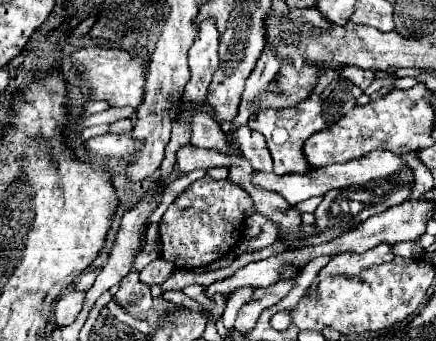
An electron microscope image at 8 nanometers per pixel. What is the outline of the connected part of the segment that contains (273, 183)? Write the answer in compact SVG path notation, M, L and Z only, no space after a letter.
M375 150L371 154L367 154L365 158L359 158L359 160L351 160L351 162L345 162L345 164L333 164L333 166L323 166L323 168L317 168L309 174L285 174L285 176L277 176L277 174L265 174L265 172L255 172L255 184L263 186L263 190L271 190L271 192L277 192L281 194L291 206L307 200L307 198L313 198L313 196L323 196L327 194L329 190L333 188L347 188L347 186L353 186L353 184L367 184L369 180L375 180L375 178L387 178L387 174L397 174L399 170L403 170L407 164L405 160L395 154L395 152L387 152L387 150Z

